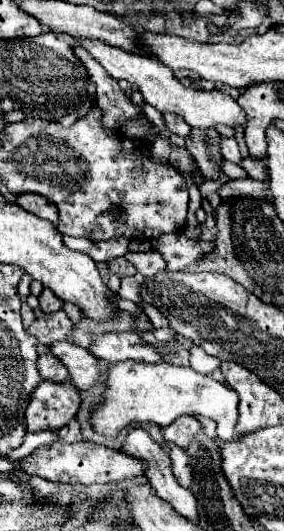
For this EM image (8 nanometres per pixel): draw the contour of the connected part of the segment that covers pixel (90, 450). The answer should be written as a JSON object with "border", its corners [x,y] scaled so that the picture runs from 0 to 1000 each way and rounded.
{"border":[[[197,831],[176,842],[141,842],[120,853],[99,857],[99,864],[63,868],[70,891],[99,891],[99,898],[148,898],[183,910],[239,910],[239,913],[324,913],[324,910],[423,910],[451,898],[493,898],[507,895],[514,872],[500,864],[437,857],[430,849],[359,842],[310,831],[275,834],[225,834]]]}

